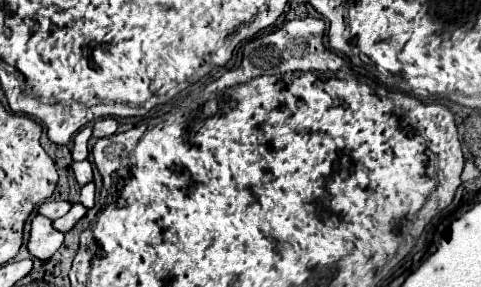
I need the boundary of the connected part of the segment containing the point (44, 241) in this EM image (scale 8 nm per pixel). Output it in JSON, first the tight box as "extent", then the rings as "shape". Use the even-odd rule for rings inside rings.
{"extent":[28,214,64,260],"shape":[[[40,214],[32,218],[30,238],[28,238],[28,252],[38,260],[50,260],[54,252],[62,246],[64,234],[52,228],[52,222]]]}

